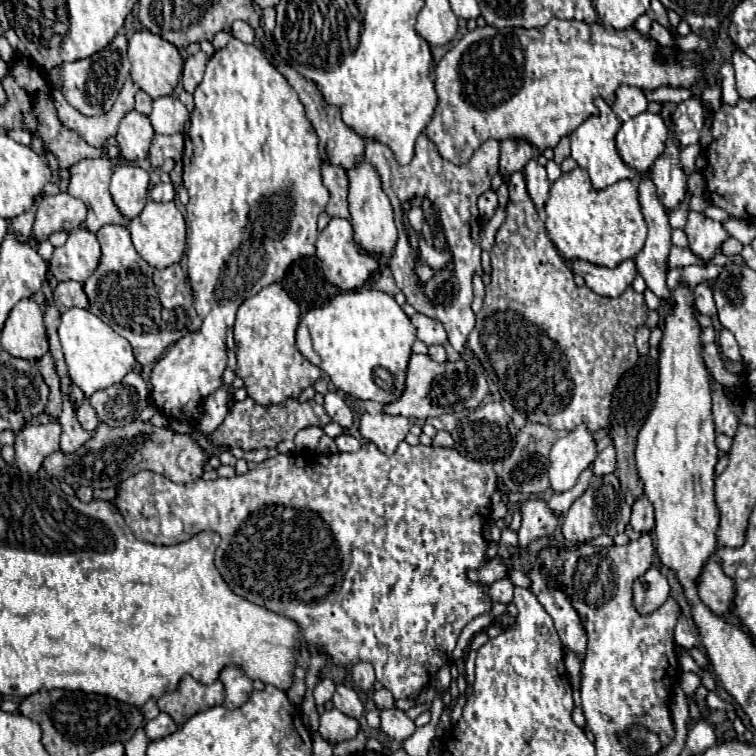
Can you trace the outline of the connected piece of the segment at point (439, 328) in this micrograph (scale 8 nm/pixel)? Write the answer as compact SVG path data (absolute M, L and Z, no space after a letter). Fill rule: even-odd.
M416 314L412 318L412 324L416 328L416 338L422 340L426 346L448 342L448 336L446 336L446 330L444 330L442 322L436 322L436 320L432 320L424 314Z

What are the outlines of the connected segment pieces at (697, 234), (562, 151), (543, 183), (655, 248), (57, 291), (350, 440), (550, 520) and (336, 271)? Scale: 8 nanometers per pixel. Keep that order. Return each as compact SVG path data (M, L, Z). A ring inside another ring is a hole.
M688 212L684 232L688 236L688 248L704 262L708 262L714 254L718 254L720 242L728 238L724 226L720 222L706 218L702 212Z
M564 136L560 140L560 144L554 148L554 162L562 164L562 160L568 158L568 156L570 156L570 142L568 142L568 136Z
M530 160L528 166L524 168L524 176L526 176L528 194L530 194L532 202L536 204L536 210L542 212L546 198L548 198L548 190L550 190L550 180L546 176L546 170L536 160Z
M642 174L640 182L638 182L638 198L640 198L640 204L642 204L642 214L644 214L644 220L648 224L648 238L646 238L646 244L644 248L636 254L636 268L638 268L638 274L646 280L646 286L662 300L670 300L672 298L672 292L668 290L666 286L666 272L668 272L668 254L670 254L670 248L672 248L672 242L670 242L670 224L668 224L668 214L664 210L664 206L660 204L658 196L656 196L656 188L652 184L652 178L650 174Z
M68 280L68 282L58 282L58 284L52 288L50 298L52 298L52 302L58 306L60 312L70 310L70 308L74 308L74 306L78 306L78 308L88 308L88 306L90 306L90 304L88 304L88 296L84 294L82 284L72 282L72 280Z
M344 432L342 436L336 438L336 446L338 446L340 452L356 452L360 448L360 442L354 436L350 436L350 434Z
M528 500L522 506L522 526L518 530L520 546L528 546L540 536L550 536L558 522L560 518L548 508L546 500Z
M332 218L328 226L320 232L318 242L316 242L316 256L320 260L320 268L328 282L338 286L340 290L356 290L364 286L378 270L380 270L380 260L362 252L354 238L352 238L352 224L344 218Z

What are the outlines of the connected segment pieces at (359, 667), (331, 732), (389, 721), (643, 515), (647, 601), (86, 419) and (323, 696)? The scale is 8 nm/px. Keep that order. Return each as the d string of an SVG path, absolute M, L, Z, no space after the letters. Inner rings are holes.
M360 662L360 664L356 664L350 672L352 672L352 678L354 678L354 684L356 684L356 686L360 686L360 688L366 690L366 692L372 690L372 686L374 686L374 682L376 682L372 664Z
M336 708L326 710L320 716L320 736L324 740L328 740L332 746L338 744L338 742L344 742L344 740L354 738L358 734L358 730L360 730L358 720L342 714Z
M382 710L380 712L380 720L382 720L382 724L380 724L380 728L390 736L390 738L394 738L396 742L404 742L408 736L412 736L414 734L414 730L416 730L416 726L414 726L414 722L402 712L402 710Z
M646 496L638 498L632 506L632 520L630 520L630 526L634 532L652 532L654 528L654 508L652 504L648 502Z
M650 568L642 578L634 582L634 606L642 614L654 612L668 598L670 586L666 576L658 568Z
M88 400L78 408L76 416L78 416L78 422L82 424L84 430L96 430L96 426L98 426L98 416L96 416L96 412L94 412L94 408L90 406Z
M322 678L318 684L316 684L316 688L314 688L314 702L316 704L324 704L326 700L330 700L332 698L332 694L334 694L334 682L330 680L330 678Z

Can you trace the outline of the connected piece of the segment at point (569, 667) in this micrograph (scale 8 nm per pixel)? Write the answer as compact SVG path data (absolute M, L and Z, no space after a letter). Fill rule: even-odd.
M566 650L566 672L572 680L576 680L580 676L580 660L570 650Z

